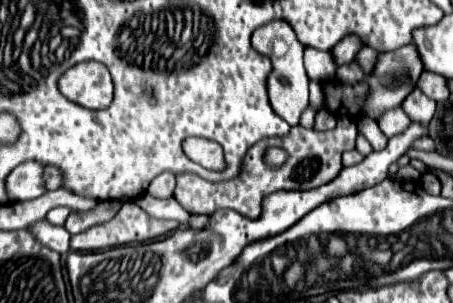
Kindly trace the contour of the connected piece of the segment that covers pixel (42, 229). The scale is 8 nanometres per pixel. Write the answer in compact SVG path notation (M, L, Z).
M41 220L41 222L35 222L29 228L31 228L31 232L35 232L37 240L41 240L43 246L47 246L47 248L59 252L59 254L67 254L69 252L71 234L63 226L53 226L47 220Z

